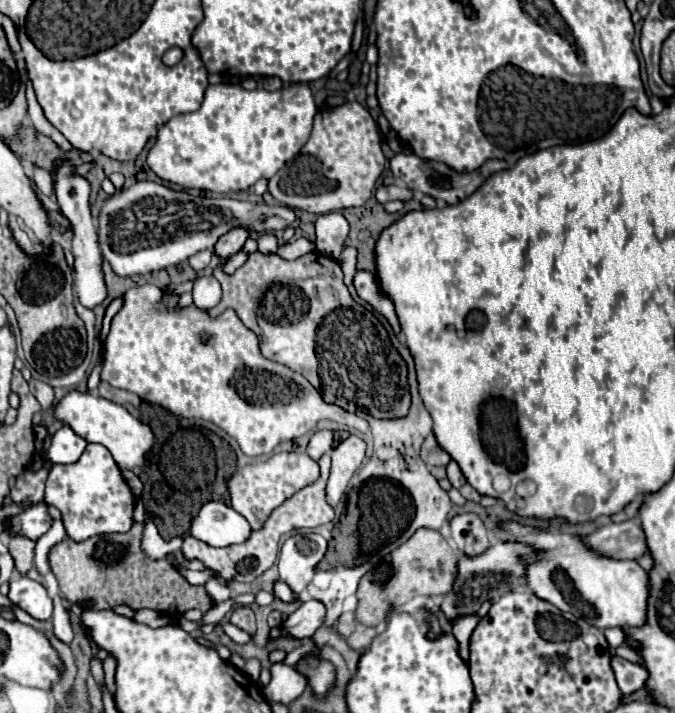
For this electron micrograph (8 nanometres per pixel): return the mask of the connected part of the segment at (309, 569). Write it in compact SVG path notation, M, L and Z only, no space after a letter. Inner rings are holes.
M295 534L291 538L285 540L285 544L281 546L281 554L279 554L279 578L285 580L285 584L295 592L301 594L307 584L311 582L313 574L315 574L315 566L321 562L321 558L325 556L327 550L327 540L319 534Z

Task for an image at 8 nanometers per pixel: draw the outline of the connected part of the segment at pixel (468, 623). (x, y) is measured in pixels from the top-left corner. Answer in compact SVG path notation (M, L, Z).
M459 616L451 623L452 634L459 644L459 654L463 662L469 662L469 636L477 626L477 616Z

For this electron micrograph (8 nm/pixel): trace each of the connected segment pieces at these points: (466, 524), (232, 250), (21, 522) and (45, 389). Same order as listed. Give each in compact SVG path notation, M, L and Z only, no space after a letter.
M477 514L455 516L451 520L451 530L457 548L461 548L461 552L465 552L467 556L475 556L477 552L483 552L491 544L489 534Z
M243 226L229 230L229 232L223 234L223 236L217 240L217 244L215 244L217 256L219 256L219 258L225 258L225 260L231 258L233 254L237 254L237 252L243 248L243 244L245 244L247 238L249 238L249 230L243 228Z
M35 504L31 508L27 508L25 512L21 512L19 516L15 516L11 520L11 536L15 536L17 532L21 532L23 536L29 536L33 542L37 542L49 528L51 528L53 520L47 512L47 504Z
M31 380L29 386L31 386L33 396L41 402L43 410L49 410L49 408L53 406L53 398L55 398L55 396L53 396L53 388L51 388L49 384L41 382L41 380Z

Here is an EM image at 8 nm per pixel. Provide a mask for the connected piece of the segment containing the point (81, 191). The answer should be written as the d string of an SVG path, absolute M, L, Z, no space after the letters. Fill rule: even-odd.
M61 164L61 168L55 174L55 194L57 194L59 208L61 208L63 216L69 220L71 230L73 230L73 242L71 242L73 256L75 256L73 290L75 290L79 304L93 310L107 298L107 286L105 286L103 268L101 268L103 258L101 258L101 250L97 248L97 230L93 226L93 218L91 218L91 210L89 210L89 192L91 192L89 182L81 176L73 176L71 172L73 172L73 168Z

